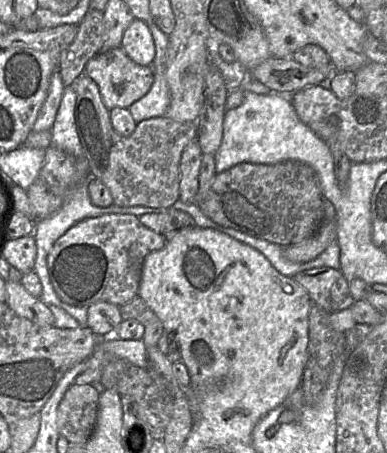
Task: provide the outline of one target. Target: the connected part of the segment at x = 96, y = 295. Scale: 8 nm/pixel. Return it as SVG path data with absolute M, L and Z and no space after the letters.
M105 214L81 220L52 246L47 258L50 281L61 300L71 306L88 308L98 302L125 305L138 296L145 257L162 249L166 242L167 238L163 234L145 227L139 218L132 214Z

